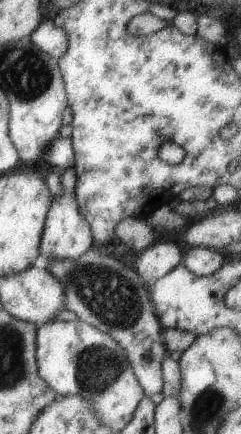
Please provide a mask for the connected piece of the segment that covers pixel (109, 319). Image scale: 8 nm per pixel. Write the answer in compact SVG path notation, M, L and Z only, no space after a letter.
M92 246L76 260L48 260L46 270L64 286L65 309L112 336L128 354L129 365L145 394L160 394L164 386L162 360L168 350L162 340L163 326L156 316L151 294L137 272L105 252Z

